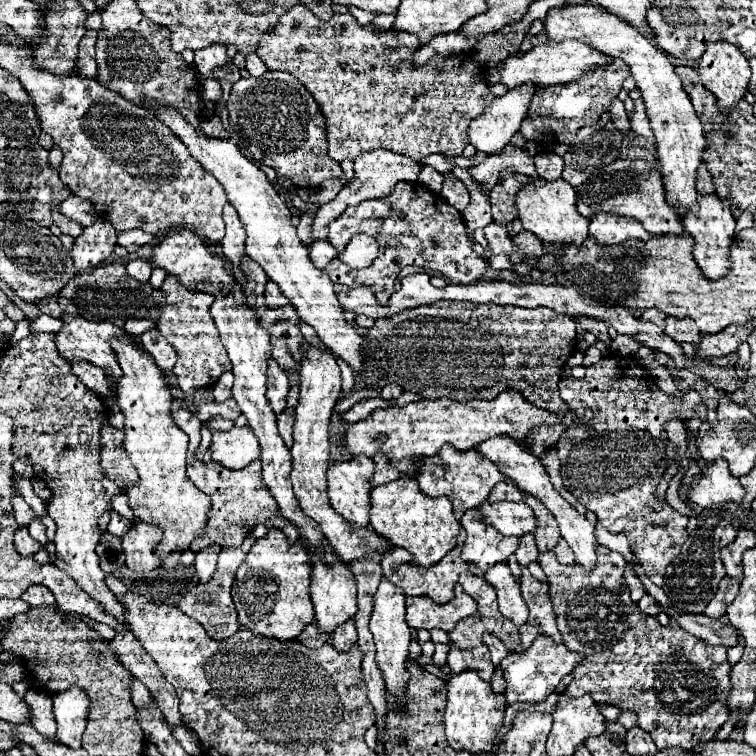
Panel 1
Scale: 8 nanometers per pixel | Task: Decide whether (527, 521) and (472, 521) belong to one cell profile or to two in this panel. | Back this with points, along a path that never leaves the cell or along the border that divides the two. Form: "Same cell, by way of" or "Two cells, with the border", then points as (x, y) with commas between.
Two cells, with the border (478, 509), (480, 510), (481, 515), (483, 515), (486, 524), (492, 525), (494, 528), (497, 528), (497, 531), (500, 531), (502, 534), (520, 537)

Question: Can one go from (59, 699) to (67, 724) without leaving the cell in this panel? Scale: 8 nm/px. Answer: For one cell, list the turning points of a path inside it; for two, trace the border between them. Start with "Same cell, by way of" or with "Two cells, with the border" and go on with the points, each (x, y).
Same cell, by way of (66, 712)

